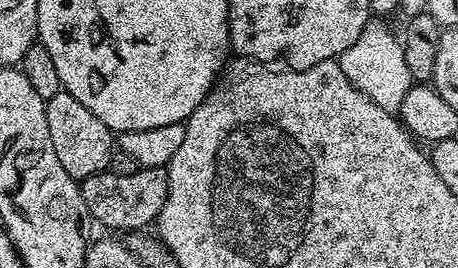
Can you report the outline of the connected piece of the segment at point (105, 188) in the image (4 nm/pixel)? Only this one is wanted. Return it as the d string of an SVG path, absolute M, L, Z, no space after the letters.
M145 165L140 167L137 173L113 174L110 171L101 174L90 175L80 182L82 196L85 198L86 207L91 213L92 220L95 220L113 229L133 229L129 231L141 231L149 223L154 224L168 200L168 173L164 166Z

